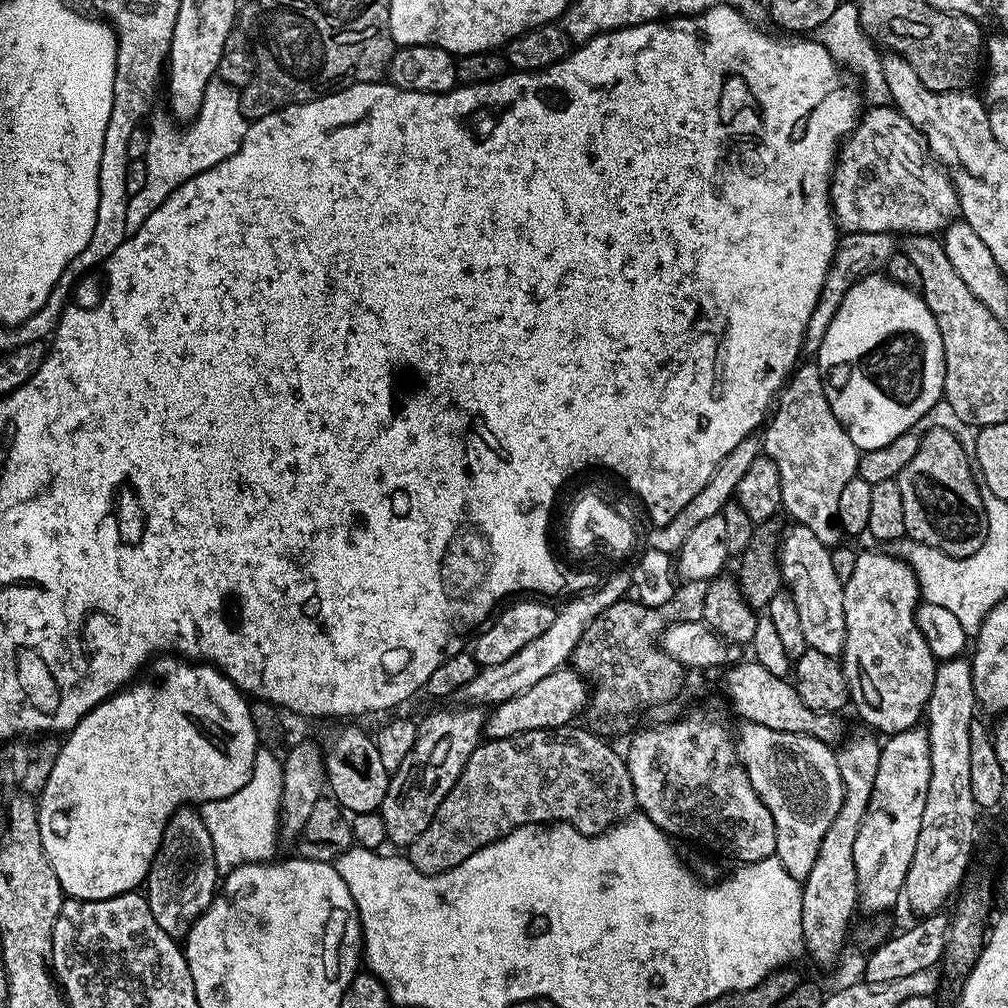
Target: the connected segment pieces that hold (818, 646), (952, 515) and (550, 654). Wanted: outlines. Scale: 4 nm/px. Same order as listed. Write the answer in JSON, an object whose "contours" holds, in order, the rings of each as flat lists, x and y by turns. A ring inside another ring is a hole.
{"contours":[[[798,523,791,525,792,529,785,531,782,543,778,549,780,561,780,574,787,591,790,593,794,606,798,610,798,622,804,635,807,647,818,650,827,656,839,657,844,651,844,586,838,580,831,565,829,547,814,535,814,530]],[[935,426,929,427,929,432,926,431,921,435,920,445,918,446,918,454,914,454,914,458,910,458,910,462,906,462,906,466,902,466,902,470,896,475,895,482,898,486,898,490,902,490,902,511,906,517,906,536,909,540,917,540,920,544,926,546,932,546,934,548,941,548,946,554,950,554,954,558,966,558,970,554,974,554,974,550,978,550,978,546,982,546,982,542,986,542,986,534,988,533,988,519,986,518,986,510,984,509,984,496,982,495,981,485,978,483,977,477,974,475,974,464,970,459,970,454,962,446,962,442,958,442,958,438,954,438,954,434,950,434,950,430,945,428,937,428]],[[609,575,608,581,583,593,582,598,572,598,563,609,557,611,550,630,538,634,534,642,526,642,518,654,506,658,506,662,498,662,498,666,480,668,466,686,456,691,454,700,460,706,495,706,522,694,522,690,530,690,530,686,538,686,538,681,546,678,546,674,554,674,554,670,565,667,572,657,572,651,578,646,582,634,590,626,590,622,610,606,614,606,619,600,625,599,626,584,618,577]]]}

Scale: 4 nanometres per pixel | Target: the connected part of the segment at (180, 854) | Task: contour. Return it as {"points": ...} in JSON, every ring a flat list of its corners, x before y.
{"points":[[195,807,180,808,170,818,148,871,147,888,146,899,154,922,173,938,187,936,192,923,212,905,218,891,214,842,210,842,210,830,206,830,203,815]]}

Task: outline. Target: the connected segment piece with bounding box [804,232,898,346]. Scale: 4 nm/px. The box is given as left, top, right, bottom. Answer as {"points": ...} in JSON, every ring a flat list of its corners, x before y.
{"points":[[845,232,839,237,826,278,822,282,822,292,818,294,818,302,814,306,814,314,810,314,810,322,806,322,804,342,808,346,818,346,826,334,826,326,830,326,834,314,838,314,838,306,842,306,842,298,854,286,857,280,863,280,865,276,875,273,892,256,892,251,897,251,896,244,891,235,886,232]]}

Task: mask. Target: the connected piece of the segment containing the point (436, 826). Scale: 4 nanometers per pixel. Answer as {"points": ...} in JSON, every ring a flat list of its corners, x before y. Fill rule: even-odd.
{"points":[[565,726,563,728,547,728,546,730,530,730,517,736,511,736,510,738,498,738,497,740,485,739,480,743,470,754,470,758,462,770,458,782,454,782,454,786,446,794,444,801,436,807,436,813,430,822,430,826,426,826,426,830,422,830,422,834,418,834,416,841,408,845,406,859,412,863,414,870,418,870,423,876,437,876,438,874,442,874,446,870,450,870,454,866,466,862,466,858,470,858,475,852,482,850,488,844,494,843,495,840,502,839,508,832,512,832,516,828,523,828,526,824,547,826,563,822,569,824,574,830,578,830,584,836,601,836,612,825,620,823,621,820,627,820,629,816,633,815,637,811,636,795,634,794,634,782,630,778,627,759,621,753,619,756,602,737,595,736,594,733,587,732,584,728,576,727]]}

